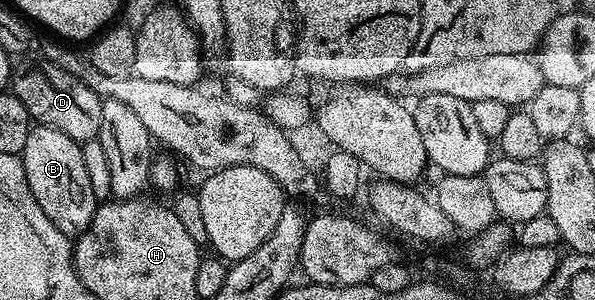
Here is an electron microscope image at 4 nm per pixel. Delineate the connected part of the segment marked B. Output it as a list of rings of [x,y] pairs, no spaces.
[[[37,124],[30,127],[27,134],[27,146],[23,146],[20,157],[23,162],[23,170],[27,174],[27,186],[31,186],[31,194],[35,198],[35,202],[39,202],[43,214],[47,214],[49,221],[64,236],[70,238],[82,236],[87,230],[87,226],[91,226],[99,202],[95,198],[95,190],[91,190],[91,178],[87,178],[87,166],[83,166],[81,144],[67,138],[67,134],[63,134],[63,130],[48,128],[46,124]]]

